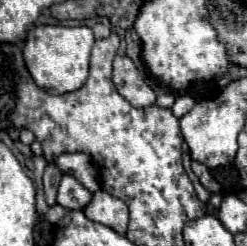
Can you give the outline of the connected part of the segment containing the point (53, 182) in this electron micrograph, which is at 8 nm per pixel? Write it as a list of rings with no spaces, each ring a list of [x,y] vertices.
[[[48,164],[44,172],[44,194],[46,194],[48,206],[56,204],[56,192],[58,192],[60,178],[62,178],[62,172],[54,164]]]

